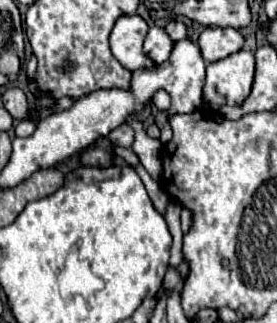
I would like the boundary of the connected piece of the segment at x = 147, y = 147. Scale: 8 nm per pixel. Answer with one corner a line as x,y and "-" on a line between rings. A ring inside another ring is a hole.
127,118
127,122
135,130
135,142
133,142
131,150
137,154
139,162
145,166
149,176
159,182
161,180
161,154
159,154
161,152
161,142
149,138
141,122
137,122
133,118

